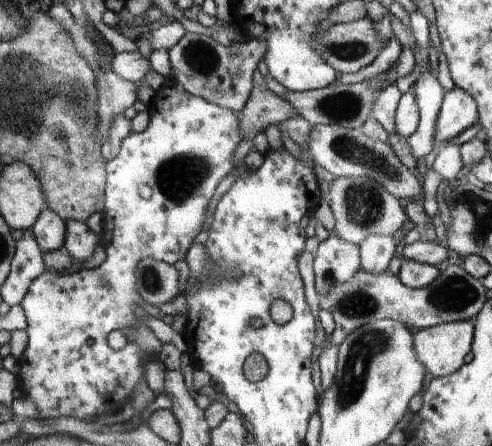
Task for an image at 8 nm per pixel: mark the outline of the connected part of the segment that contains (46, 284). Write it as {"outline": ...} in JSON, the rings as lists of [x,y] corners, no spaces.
{"outline":[[[165,79],[161,89],[151,98],[147,111],[150,116],[149,127],[142,133],[130,134],[128,138],[121,143],[117,158],[109,160],[107,190],[104,192],[105,203],[103,203],[103,211],[101,213],[103,216],[101,242],[105,246],[105,261],[96,269],[79,269],[75,272],[54,271],[46,268],[37,279],[33,279],[25,298],[21,301],[20,305],[23,307],[23,312],[27,319],[25,331],[28,336],[28,343],[24,356],[21,358],[19,367],[21,371],[17,375],[17,384],[19,384],[19,390],[22,396],[35,403],[35,407],[37,407],[37,411],[39,411],[39,418],[61,419],[61,417],[73,417],[73,419],[92,421],[93,417],[97,417],[97,415],[110,413],[111,407],[115,405],[115,401],[131,400],[131,393],[133,393],[135,385],[137,385],[139,381],[143,381],[141,377],[145,377],[145,371],[143,371],[143,357],[147,357],[149,354],[143,353],[143,349],[141,349],[135,341],[128,341],[127,345],[125,345],[121,351],[114,351],[109,347],[107,336],[115,330],[125,332],[125,329],[135,329],[137,325],[146,325],[145,319],[143,319],[146,312],[141,309],[142,298],[140,297],[140,293],[137,292],[136,287],[136,268],[145,258],[149,257],[159,259],[164,263],[173,264],[187,258],[187,251],[190,251],[191,245],[194,245],[193,241],[195,241],[195,235],[203,229],[203,223],[205,223],[203,211],[205,211],[205,215],[207,215],[207,205],[209,205],[211,195],[215,193],[217,181],[221,181],[231,169],[234,169],[233,153],[235,153],[235,147],[237,147],[239,141],[241,141],[241,135],[239,135],[239,119],[237,119],[237,115],[235,115],[233,111],[209,103],[208,100],[201,99],[201,97],[191,95],[191,93],[185,91],[185,89],[181,87],[181,83],[176,82],[175,79]]]}

